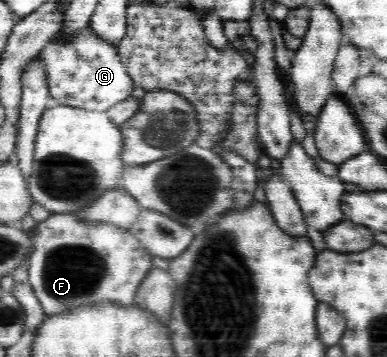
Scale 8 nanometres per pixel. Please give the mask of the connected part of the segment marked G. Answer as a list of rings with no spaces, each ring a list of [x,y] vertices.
[[[90,25],[61,40],[56,37],[49,41],[40,51],[39,61],[45,65],[50,97],[58,105],[108,111],[119,101],[131,97],[135,88],[117,48],[96,37]]]

